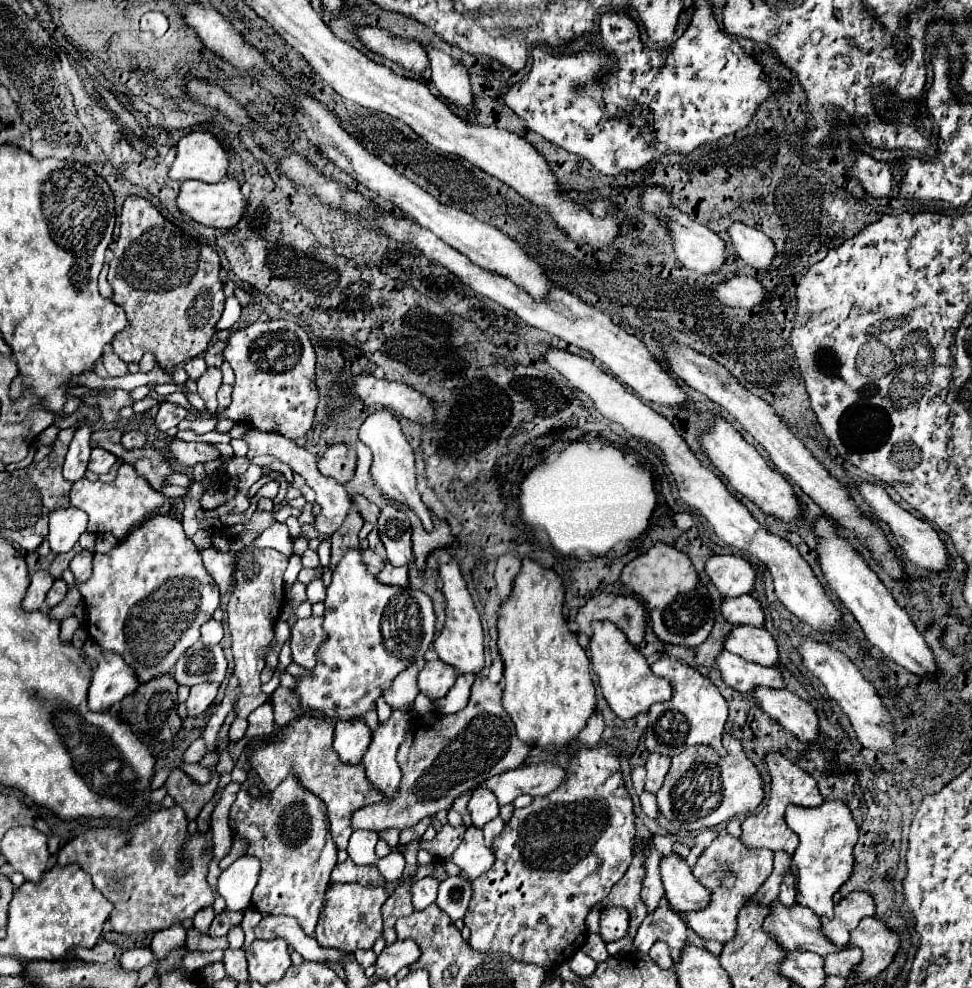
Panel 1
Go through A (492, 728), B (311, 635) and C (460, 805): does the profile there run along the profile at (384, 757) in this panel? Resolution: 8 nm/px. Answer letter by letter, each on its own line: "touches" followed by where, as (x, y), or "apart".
A: touches (398, 764)
B: apart
C: apart

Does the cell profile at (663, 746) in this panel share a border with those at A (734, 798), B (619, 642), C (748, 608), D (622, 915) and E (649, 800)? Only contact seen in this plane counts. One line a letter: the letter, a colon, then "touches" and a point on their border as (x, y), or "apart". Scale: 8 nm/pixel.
A: touches (709, 746)
B: touches (668, 681)
C: apart
D: apart
E: apart

